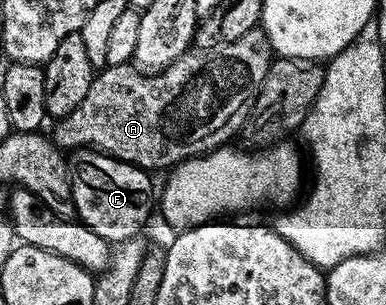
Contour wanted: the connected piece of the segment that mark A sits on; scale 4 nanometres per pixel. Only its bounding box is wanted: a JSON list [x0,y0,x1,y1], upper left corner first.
[53,27,273,170]

